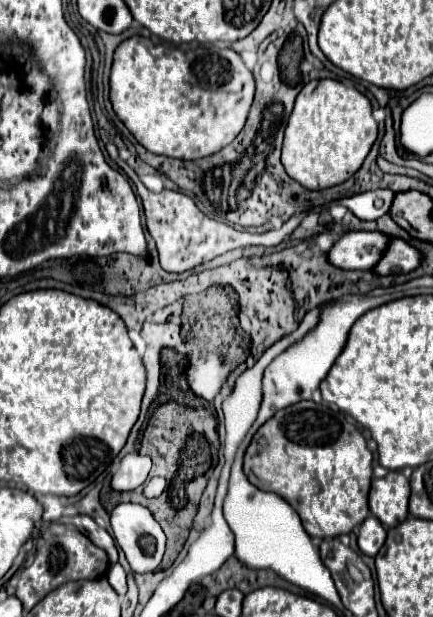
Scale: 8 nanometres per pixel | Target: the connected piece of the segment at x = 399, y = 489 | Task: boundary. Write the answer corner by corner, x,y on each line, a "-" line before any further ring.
390,471
382,479
372,479
368,503
372,515
376,515
386,527
394,527
408,517
410,485
400,471

